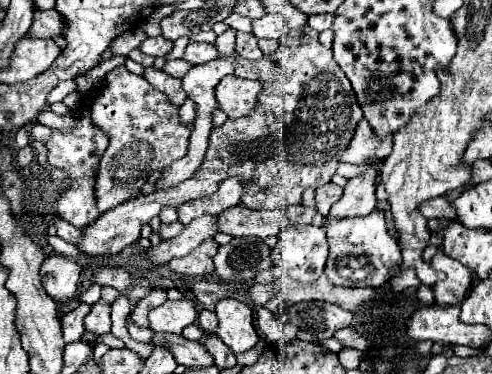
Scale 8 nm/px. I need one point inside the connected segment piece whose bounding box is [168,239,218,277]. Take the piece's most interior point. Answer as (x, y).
(199, 262)

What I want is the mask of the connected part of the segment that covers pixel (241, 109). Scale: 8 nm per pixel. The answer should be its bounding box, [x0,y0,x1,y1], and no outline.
[214,75,260,119]

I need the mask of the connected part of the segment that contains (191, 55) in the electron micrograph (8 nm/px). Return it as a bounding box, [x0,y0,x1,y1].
[184,43,218,65]

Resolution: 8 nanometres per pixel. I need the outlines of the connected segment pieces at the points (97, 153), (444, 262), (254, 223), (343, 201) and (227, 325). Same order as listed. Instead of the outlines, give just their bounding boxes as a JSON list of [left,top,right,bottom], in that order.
[[44,97,108,229],[430,251,472,305],[218,205,288,237],[322,169,378,227],[214,299,258,353]]

